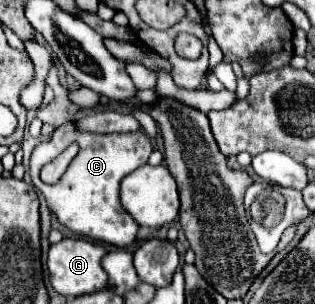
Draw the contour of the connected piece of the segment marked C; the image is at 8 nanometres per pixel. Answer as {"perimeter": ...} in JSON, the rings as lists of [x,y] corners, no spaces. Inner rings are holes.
{"perimeter":[[[69,124],[57,128],[51,136],[51,140],[39,144],[31,154],[31,178],[37,190],[43,192],[47,198],[49,210],[57,214],[59,222],[67,226],[69,230],[83,234],[93,240],[101,240],[115,246],[129,246],[137,238],[139,224],[127,216],[127,212],[121,206],[119,200],[119,184],[121,180],[131,174],[135,168],[147,164],[149,154],[153,152],[153,146],[145,132],[133,132],[133,134],[89,134],[79,132],[75,134],[75,142],[79,146],[79,152],[67,172],[61,176],[61,180],[53,186],[45,184],[39,178],[41,168],[57,158],[61,154],[61,144],[69,144]]]}

